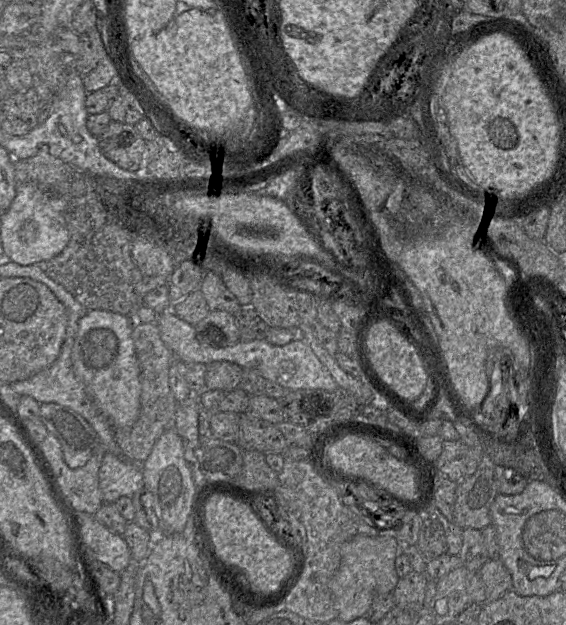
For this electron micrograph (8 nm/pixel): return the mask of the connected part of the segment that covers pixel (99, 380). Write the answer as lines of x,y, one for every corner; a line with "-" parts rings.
88,310
78,322
71,352
76,378
115,428
130,428
140,415
140,367
132,330
134,319
108,310

